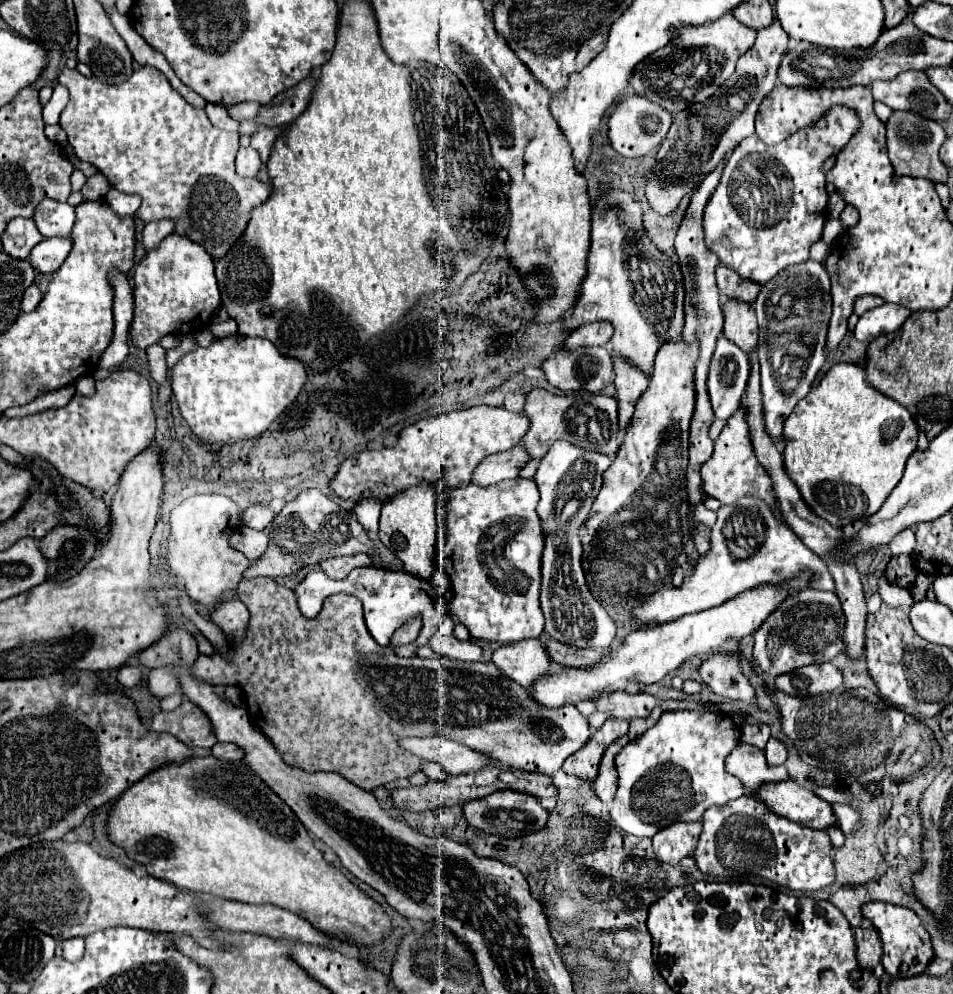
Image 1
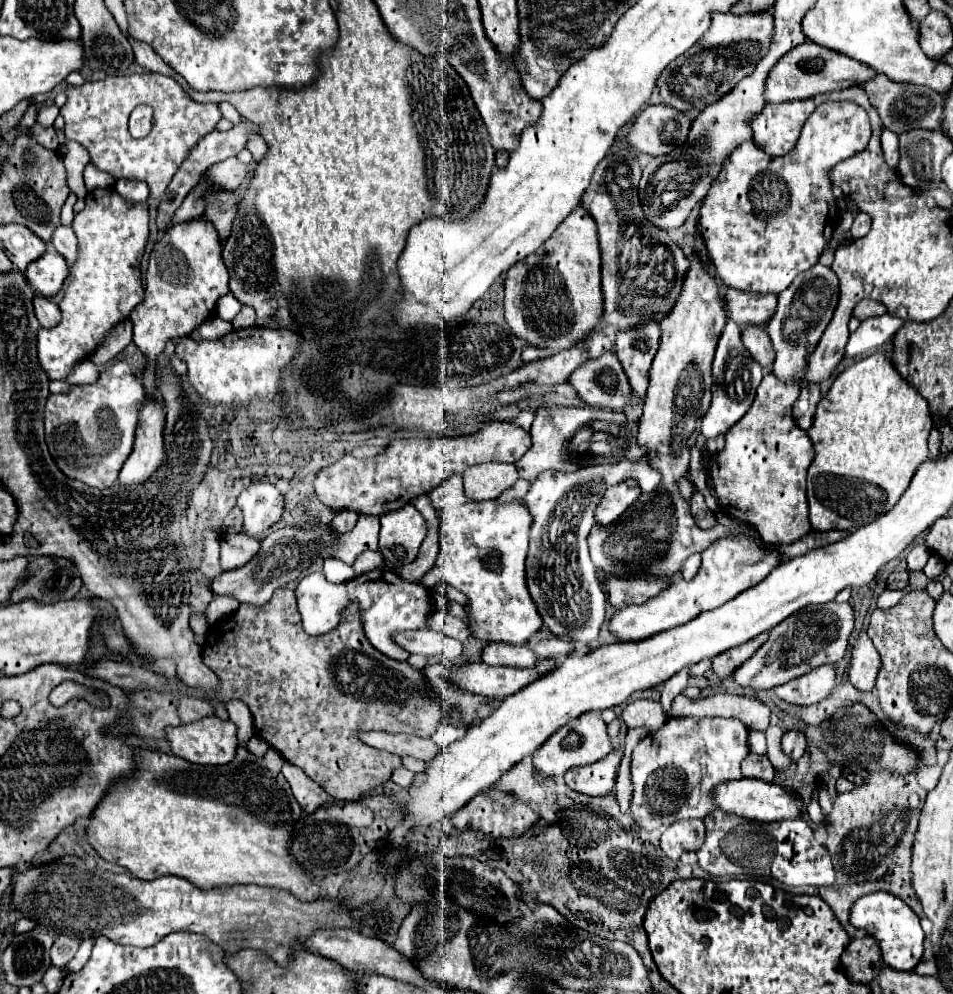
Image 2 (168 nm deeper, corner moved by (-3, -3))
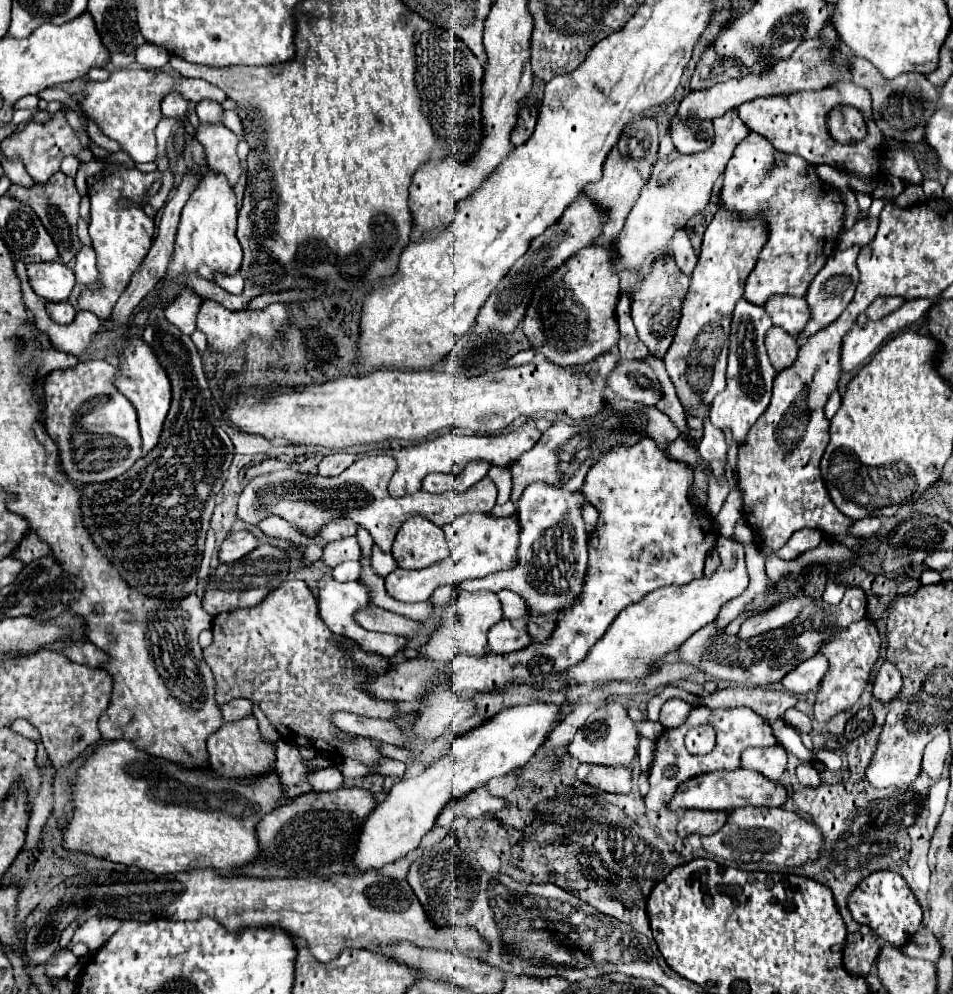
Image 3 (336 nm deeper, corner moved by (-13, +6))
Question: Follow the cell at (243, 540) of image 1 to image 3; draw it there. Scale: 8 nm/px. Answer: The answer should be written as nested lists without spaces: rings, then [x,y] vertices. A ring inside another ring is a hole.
[[[234,532],[222,542],[218,558],[220,558],[220,562],[234,562],[234,560],[244,558],[256,546],[258,546],[258,542],[250,532]]]

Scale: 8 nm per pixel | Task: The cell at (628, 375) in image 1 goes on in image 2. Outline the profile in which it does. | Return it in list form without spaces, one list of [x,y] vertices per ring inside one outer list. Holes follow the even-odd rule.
[[[642,323],[628,331],[620,331],[616,337],[616,355],[628,375],[632,393],[644,397],[648,387],[648,369],[658,349],[660,325]]]

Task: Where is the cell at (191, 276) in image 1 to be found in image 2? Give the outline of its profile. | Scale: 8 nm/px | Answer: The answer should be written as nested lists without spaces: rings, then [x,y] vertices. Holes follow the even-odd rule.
[[[194,219],[182,225],[174,225],[156,241],[146,271],[144,301],[130,313],[130,321],[134,325],[134,343],[148,359],[144,373],[144,389],[148,397],[154,399],[154,367],[166,343],[172,337],[190,335],[200,323],[210,319],[216,313],[216,301],[228,293],[228,271],[222,261],[222,243],[212,223]]]

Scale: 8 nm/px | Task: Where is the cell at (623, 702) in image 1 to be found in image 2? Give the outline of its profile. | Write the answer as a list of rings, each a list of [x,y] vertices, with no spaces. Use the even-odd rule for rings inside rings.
[[[638,699],[622,709],[622,721],[626,727],[646,727],[650,731],[658,731],[664,725],[666,717],[660,703],[652,699]]]

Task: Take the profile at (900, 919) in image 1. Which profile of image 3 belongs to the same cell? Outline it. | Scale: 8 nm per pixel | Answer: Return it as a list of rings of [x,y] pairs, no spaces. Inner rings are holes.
[[[890,870],[872,872],[862,882],[858,882],[858,886],[850,892],[848,910],[858,924],[866,924],[868,928],[872,928],[874,934],[878,934],[878,938],[886,940],[896,948],[900,948],[906,938],[914,934],[922,924],[922,908],[918,900],[914,898],[906,880]]]

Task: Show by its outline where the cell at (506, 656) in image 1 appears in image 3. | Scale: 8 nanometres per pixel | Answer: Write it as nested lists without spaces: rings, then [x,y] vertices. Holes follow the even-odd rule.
[[[502,618],[494,628],[488,632],[488,646],[492,654],[510,654],[526,648],[532,642],[526,630],[516,628],[510,620]]]

